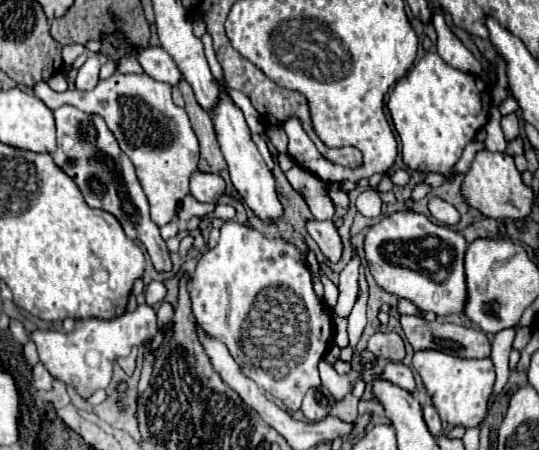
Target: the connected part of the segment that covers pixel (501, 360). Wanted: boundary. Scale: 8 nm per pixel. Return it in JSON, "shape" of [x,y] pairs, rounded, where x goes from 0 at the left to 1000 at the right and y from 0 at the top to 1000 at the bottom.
{"shape":[[[942,729],[931,733],[917,747],[917,764],[913,764],[913,787],[909,800],[920,813],[920,853],[917,853],[917,876],[924,876],[939,849],[942,849],[942,787],[950,778],[950,756],[954,756],[954,738],[957,729]]]}

